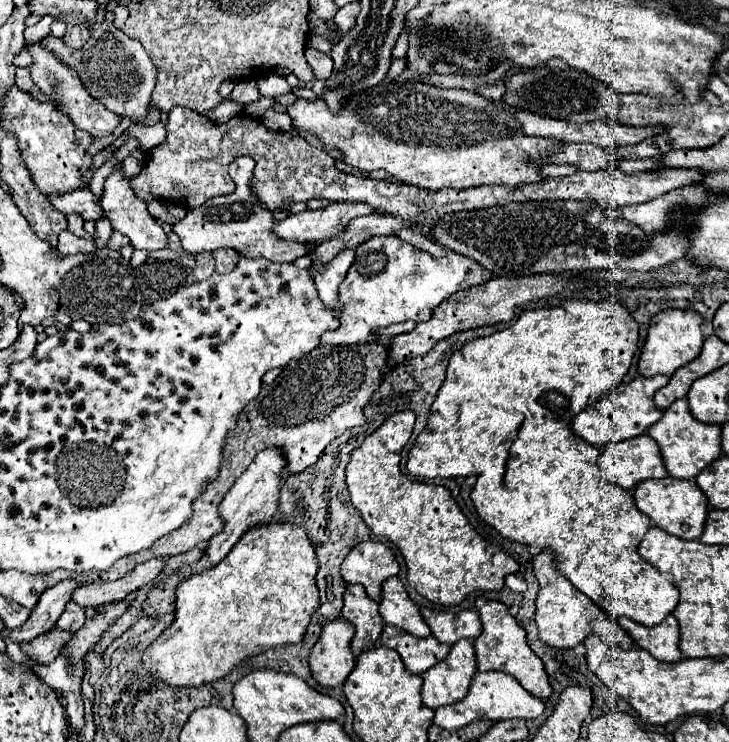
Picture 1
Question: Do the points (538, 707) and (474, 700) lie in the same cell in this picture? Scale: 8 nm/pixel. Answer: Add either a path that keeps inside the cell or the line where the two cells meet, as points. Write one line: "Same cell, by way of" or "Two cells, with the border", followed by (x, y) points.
Same cell, by way of (490, 689)

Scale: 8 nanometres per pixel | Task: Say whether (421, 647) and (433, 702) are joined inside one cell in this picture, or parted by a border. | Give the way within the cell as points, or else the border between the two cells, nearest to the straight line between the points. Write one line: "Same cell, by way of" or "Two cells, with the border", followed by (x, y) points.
Two cells, with the border (422, 675), (432, 666), (442, 662), (450, 653), (451, 647)

